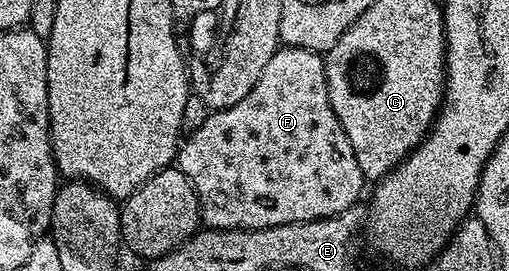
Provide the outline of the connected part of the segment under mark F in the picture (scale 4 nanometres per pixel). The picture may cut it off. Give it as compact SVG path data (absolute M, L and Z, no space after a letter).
M282 46L278 49L271 57L271 61L267 61L259 81L255 81L255 89L251 89L251 93L247 93L247 97L243 97L239 105L231 105L222 111L210 113L207 121L203 121L203 126L188 132L187 138L180 144L175 163L195 189L201 206L201 223L214 231L254 231L288 223L310 223L316 219L330 219L333 215L341 215L347 208L354 206L361 195L361 186L366 186L367 183L359 169L359 161L355 161L351 141L347 141L347 133L343 133L343 125L339 125L339 117L335 117L335 109L331 109L324 58L318 52L308 51L302 47Z

